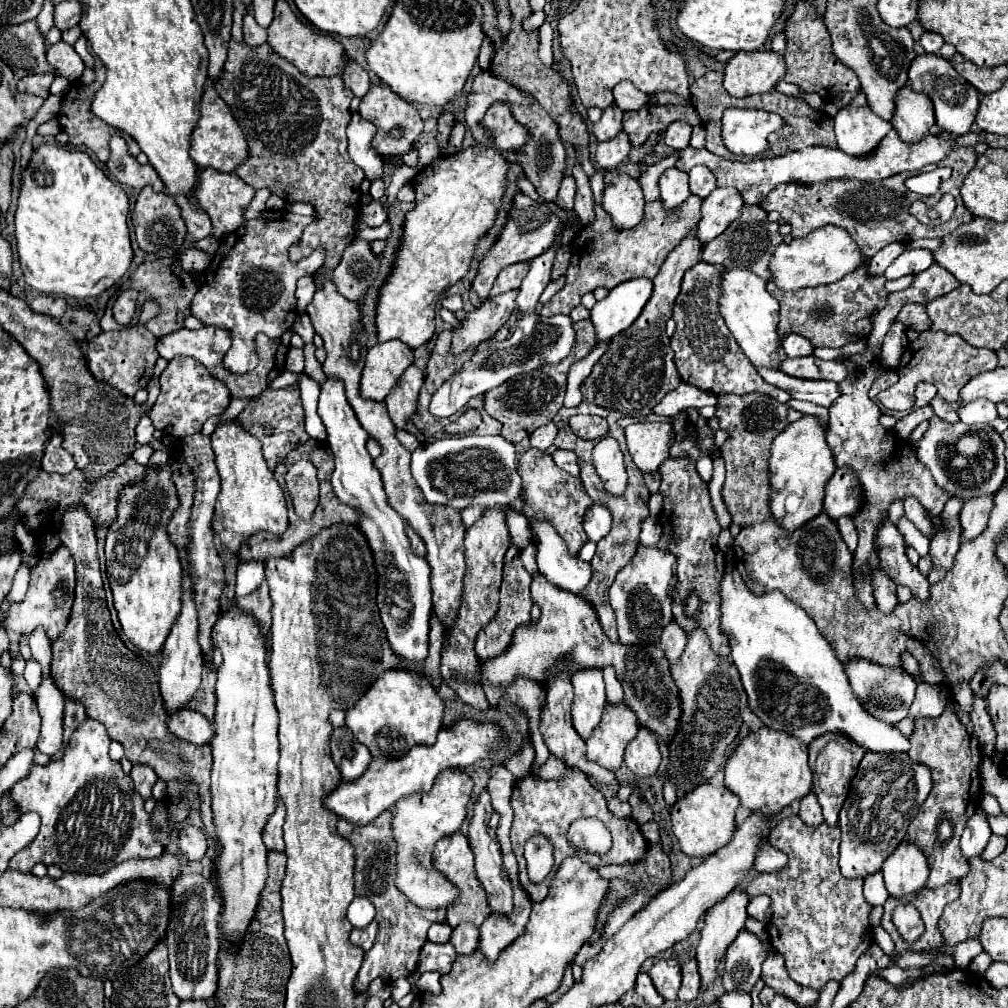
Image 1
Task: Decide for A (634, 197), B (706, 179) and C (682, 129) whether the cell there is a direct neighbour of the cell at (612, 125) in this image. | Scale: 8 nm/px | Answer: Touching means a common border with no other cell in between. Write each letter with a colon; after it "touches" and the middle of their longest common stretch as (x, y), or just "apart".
A: apart
B: apart
C: apart

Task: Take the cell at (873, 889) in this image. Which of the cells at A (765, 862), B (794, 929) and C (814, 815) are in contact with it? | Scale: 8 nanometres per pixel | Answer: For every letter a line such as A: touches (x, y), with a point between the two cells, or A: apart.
A: apart
B: touches (863, 894)
C: apart

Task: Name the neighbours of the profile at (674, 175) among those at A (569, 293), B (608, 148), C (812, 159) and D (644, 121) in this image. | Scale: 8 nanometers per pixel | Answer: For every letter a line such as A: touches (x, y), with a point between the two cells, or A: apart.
A: touches (674, 208)
B: apart
C: touches (681, 169)
D: apart

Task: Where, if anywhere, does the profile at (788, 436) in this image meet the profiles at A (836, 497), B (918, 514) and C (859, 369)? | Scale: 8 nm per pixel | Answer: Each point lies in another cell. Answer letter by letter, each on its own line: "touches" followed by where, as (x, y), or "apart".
A: touches (824, 488)
B: apart
C: touches (829, 448)

